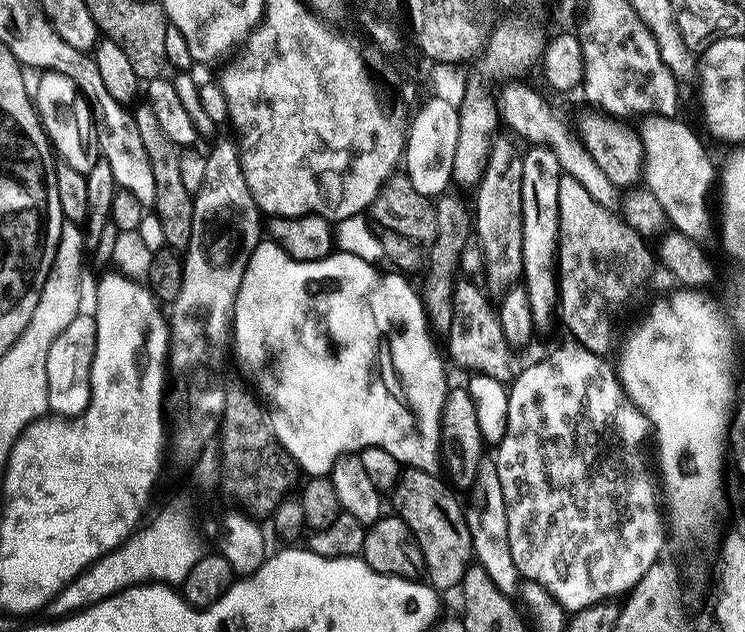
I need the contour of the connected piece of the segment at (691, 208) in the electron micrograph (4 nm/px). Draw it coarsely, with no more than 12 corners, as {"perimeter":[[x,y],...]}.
{"perimeter":[[645,115],[642,180],[667,223],[708,236],[714,168],[676,116]]}

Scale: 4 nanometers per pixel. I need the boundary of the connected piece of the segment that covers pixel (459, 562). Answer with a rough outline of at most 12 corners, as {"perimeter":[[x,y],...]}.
{"perimeter":[[405,467],[394,512],[427,583],[459,589],[474,560],[465,505],[436,472]]}

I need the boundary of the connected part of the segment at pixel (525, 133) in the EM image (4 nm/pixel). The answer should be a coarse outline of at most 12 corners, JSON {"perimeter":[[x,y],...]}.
{"perimeter":[[525,81],[499,93],[501,119],[526,143],[547,147],[561,171],[599,205],[621,193],[579,135]]}

